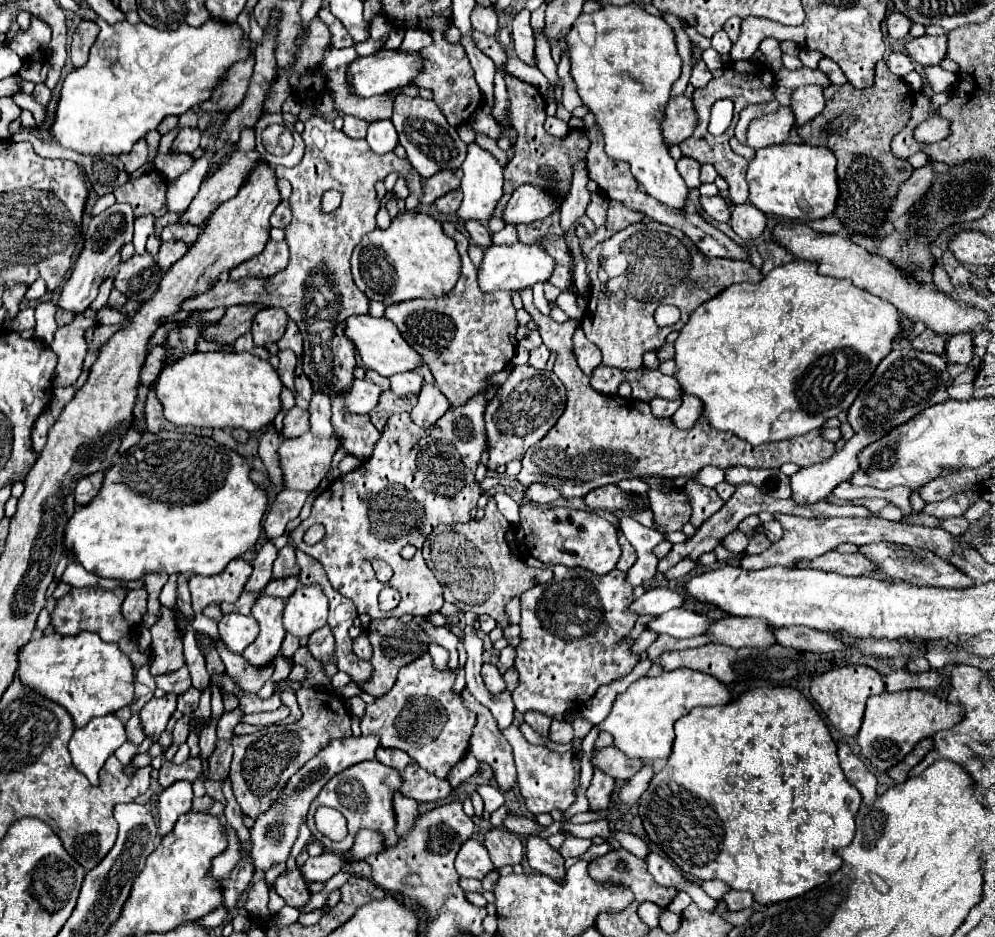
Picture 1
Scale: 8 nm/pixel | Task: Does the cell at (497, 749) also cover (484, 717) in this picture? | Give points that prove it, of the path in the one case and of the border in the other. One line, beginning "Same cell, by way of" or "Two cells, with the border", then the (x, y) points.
Same cell, by way of (485, 732)

